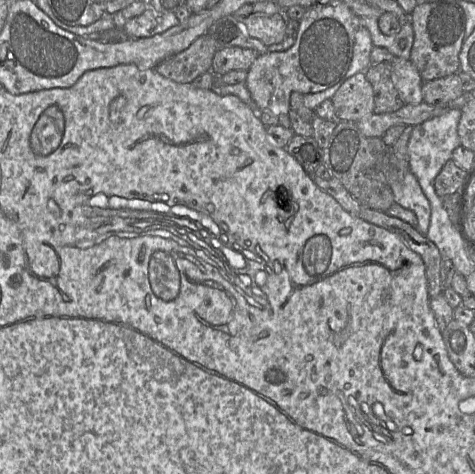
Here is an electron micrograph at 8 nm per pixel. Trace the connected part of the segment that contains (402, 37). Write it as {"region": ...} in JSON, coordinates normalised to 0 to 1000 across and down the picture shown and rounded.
{"region":[[[758,36],[758,46],[781,76],[787,97],[804,99],[823,110],[829,118],[863,124],[872,89],[872,65],[863,44],[844,53],[834,74],[811,74],[796,55],[796,42],[783,36]]]}

